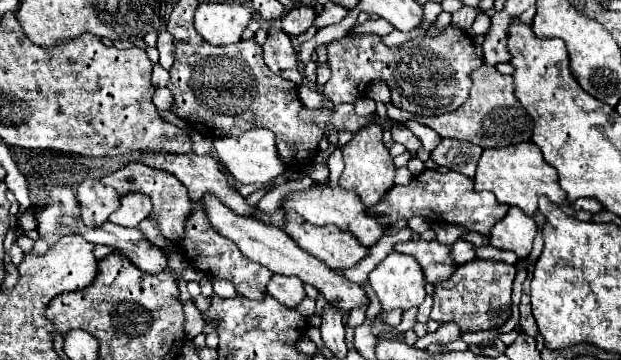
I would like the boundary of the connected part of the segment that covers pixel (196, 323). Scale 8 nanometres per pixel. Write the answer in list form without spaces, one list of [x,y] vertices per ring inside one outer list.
[[[189,298],[185,302],[185,318],[187,318],[187,324],[185,324],[185,334],[189,340],[193,340],[197,334],[203,332],[203,326],[205,326],[205,320],[203,320],[203,312],[195,306],[195,300]]]

